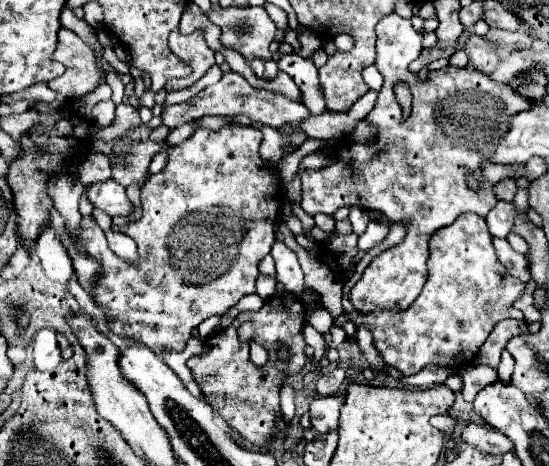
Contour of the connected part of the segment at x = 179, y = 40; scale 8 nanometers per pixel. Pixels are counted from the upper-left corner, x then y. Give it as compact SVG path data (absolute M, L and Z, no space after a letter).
M173 30L169 36L169 48L191 68L191 74L179 80L169 80L165 90L181 90L195 84L215 64L213 50L207 46L205 38L199 32L183 36L179 30Z

